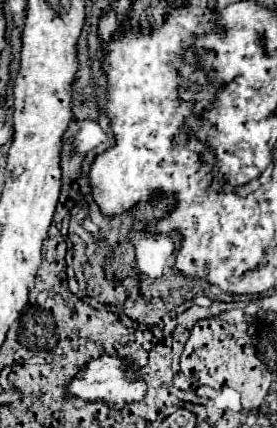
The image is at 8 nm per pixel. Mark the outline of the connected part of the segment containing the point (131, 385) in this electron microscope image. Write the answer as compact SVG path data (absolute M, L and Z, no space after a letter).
M103 355L99 359L93 359L89 361L81 371L79 375L71 381L71 385L67 387L69 389L69 395L75 395L83 401L97 401L97 399L103 399L103 401L111 401L115 405L115 409L123 407L125 403L129 401L139 401L143 395L145 395L145 383L141 377L135 375L133 369L125 369L125 361L117 359L117 357L109 357L109 355Z

